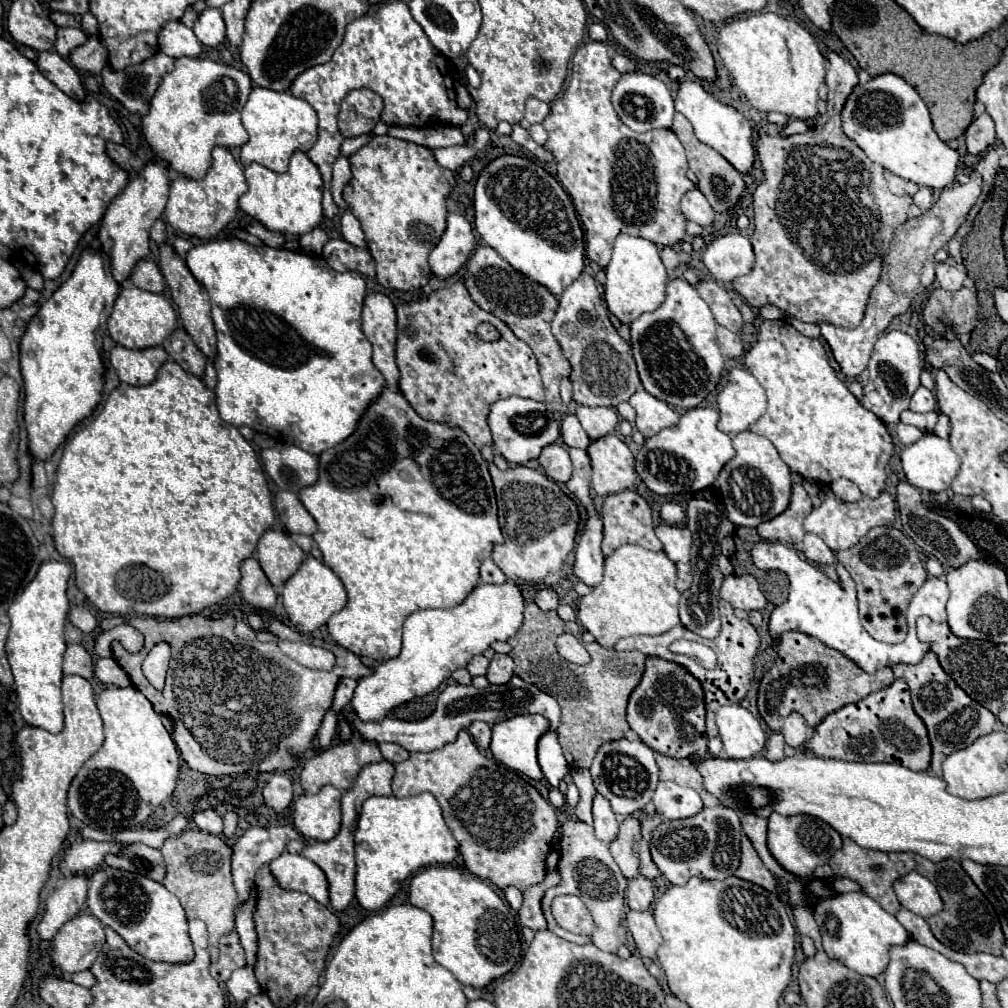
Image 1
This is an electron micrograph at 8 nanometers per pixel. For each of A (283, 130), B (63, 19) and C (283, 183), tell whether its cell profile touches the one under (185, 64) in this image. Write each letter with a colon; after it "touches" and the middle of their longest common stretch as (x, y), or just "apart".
A: touches (241, 119)
B: apart
C: apart

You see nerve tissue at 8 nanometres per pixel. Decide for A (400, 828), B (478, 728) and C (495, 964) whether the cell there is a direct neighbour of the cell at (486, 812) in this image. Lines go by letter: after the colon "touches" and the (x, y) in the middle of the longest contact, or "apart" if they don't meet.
A: touches (441, 814)
B: touches (472, 738)
C: touches (481, 878)

